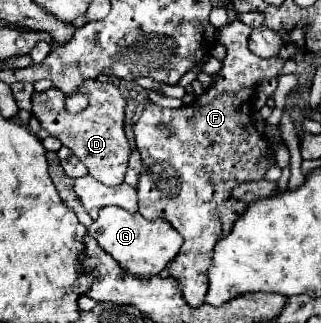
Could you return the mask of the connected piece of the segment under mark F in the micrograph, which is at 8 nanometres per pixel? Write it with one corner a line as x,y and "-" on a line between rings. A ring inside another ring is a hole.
236,20
218,30
218,42
222,42
228,48
228,54
224,58
224,66
218,72
218,78
208,86
208,90
198,96
190,106
182,106
176,110
160,108
156,104
148,104
138,122
134,124
134,140
136,150
142,156
142,172
138,180
138,200
140,200
140,214
148,220
154,218
166,218
174,230
184,238
184,244
180,248
180,254
174,258
170,266
170,276
178,278
184,298
190,302
190,306
204,304
206,288
208,288
208,268
212,264
212,252
220,238
224,238
230,232
230,226
234,220
246,210
244,202
238,202
230,196
230,190
236,184
250,182
250,180
262,180
264,170
256,166
258,158
266,154
266,140
258,134
254,118
252,118
252,98
256,96
256,86
260,80
278,78
286,60
296,56
300,52
294,44
284,44
280,52
272,58
260,58
250,52
248,48
248,36
250,26

